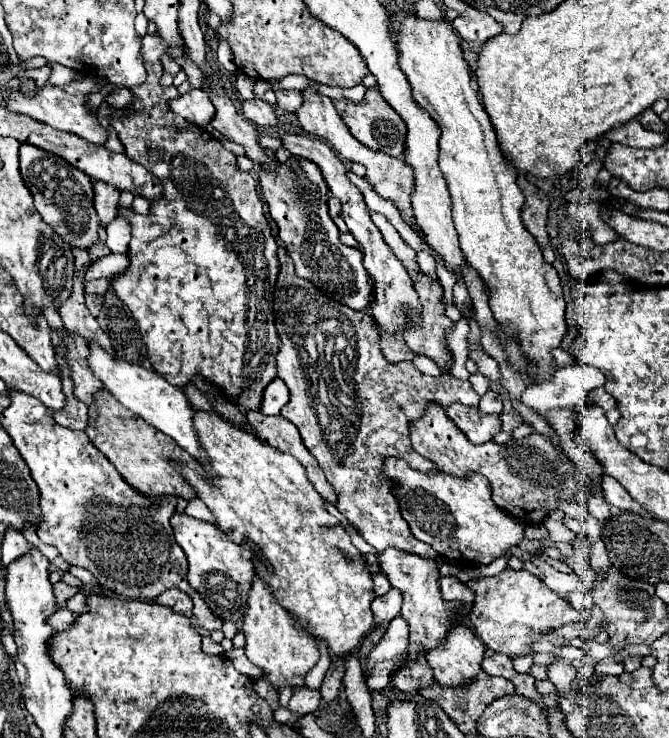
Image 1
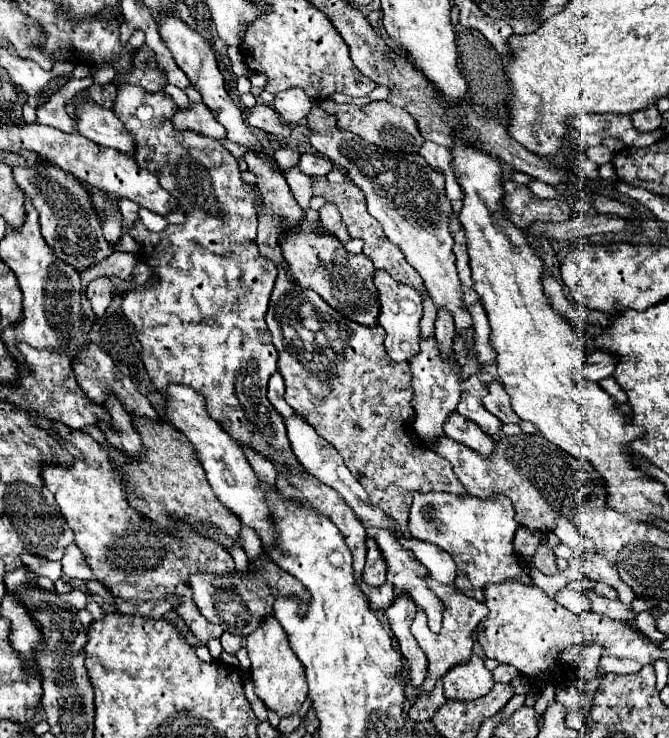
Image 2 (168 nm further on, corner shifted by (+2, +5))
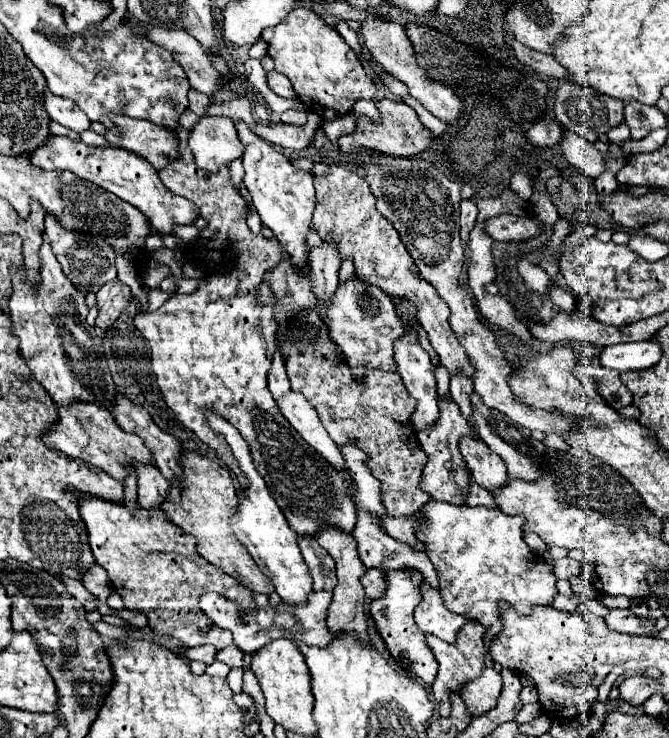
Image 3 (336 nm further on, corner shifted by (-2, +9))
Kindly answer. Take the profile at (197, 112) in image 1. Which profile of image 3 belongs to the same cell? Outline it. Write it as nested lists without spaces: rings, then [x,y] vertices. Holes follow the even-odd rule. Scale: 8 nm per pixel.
[[[202,117],[190,131],[188,145],[194,153],[196,165],[204,171],[216,173],[244,155],[244,145],[236,135],[236,127],[228,117]]]

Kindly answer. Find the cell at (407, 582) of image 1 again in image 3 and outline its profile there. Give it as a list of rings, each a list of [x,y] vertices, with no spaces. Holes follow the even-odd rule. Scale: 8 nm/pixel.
[[[468,621],[460,633],[458,633],[458,639],[456,639],[456,645],[450,645],[450,643],[442,643],[440,639],[432,637],[432,635],[426,635],[426,641],[430,645],[430,649],[434,651],[434,657],[438,661],[438,675],[436,675],[436,681],[432,683],[432,695],[438,703],[438,711],[442,717],[446,717],[450,713],[450,695],[452,693],[460,693],[460,689],[470,683],[472,679],[478,679],[478,675],[482,675],[482,669],[484,669],[484,653],[486,653],[486,647],[484,647],[484,633],[486,633],[486,627],[476,623],[476,621]]]

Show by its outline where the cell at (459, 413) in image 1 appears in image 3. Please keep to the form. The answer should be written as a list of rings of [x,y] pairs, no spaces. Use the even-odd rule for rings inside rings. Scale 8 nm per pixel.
[[[470,435],[460,439],[460,453],[466,459],[472,479],[480,487],[484,487],[486,491],[504,487],[504,483],[508,481],[506,465],[494,451],[490,451],[484,441],[474,441]]]

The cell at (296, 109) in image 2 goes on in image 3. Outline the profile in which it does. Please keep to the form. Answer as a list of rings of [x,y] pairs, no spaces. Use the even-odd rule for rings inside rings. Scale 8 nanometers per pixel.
[[[286,111],[280,115],[282,123],[288,123],[288,125],[304,125],[306,123],[306,113],[302,111]]]

